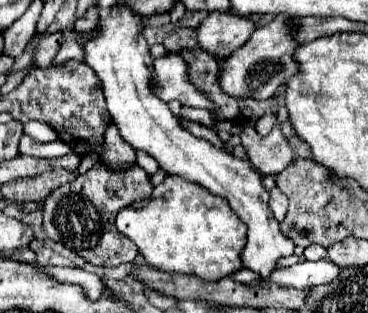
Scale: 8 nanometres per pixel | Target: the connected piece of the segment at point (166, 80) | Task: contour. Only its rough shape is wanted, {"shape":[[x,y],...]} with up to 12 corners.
{"shape":[[172,52],[154,60],[154,92],[162,102],[214,110]]}

